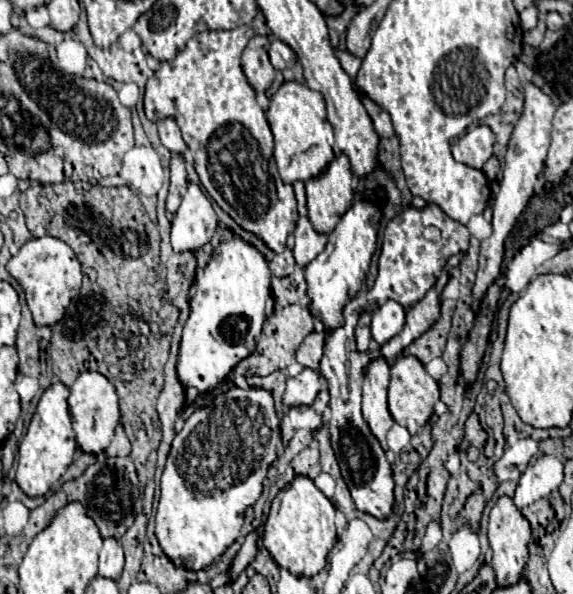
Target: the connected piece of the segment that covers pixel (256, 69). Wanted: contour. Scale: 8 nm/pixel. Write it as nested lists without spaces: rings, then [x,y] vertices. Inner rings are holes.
[[[253,36],[241,56],[243,72],[257,92],[265,92],[275,78],[275,68],[271,66],[267,54],[269,44],[271,40],[267,36]]]

